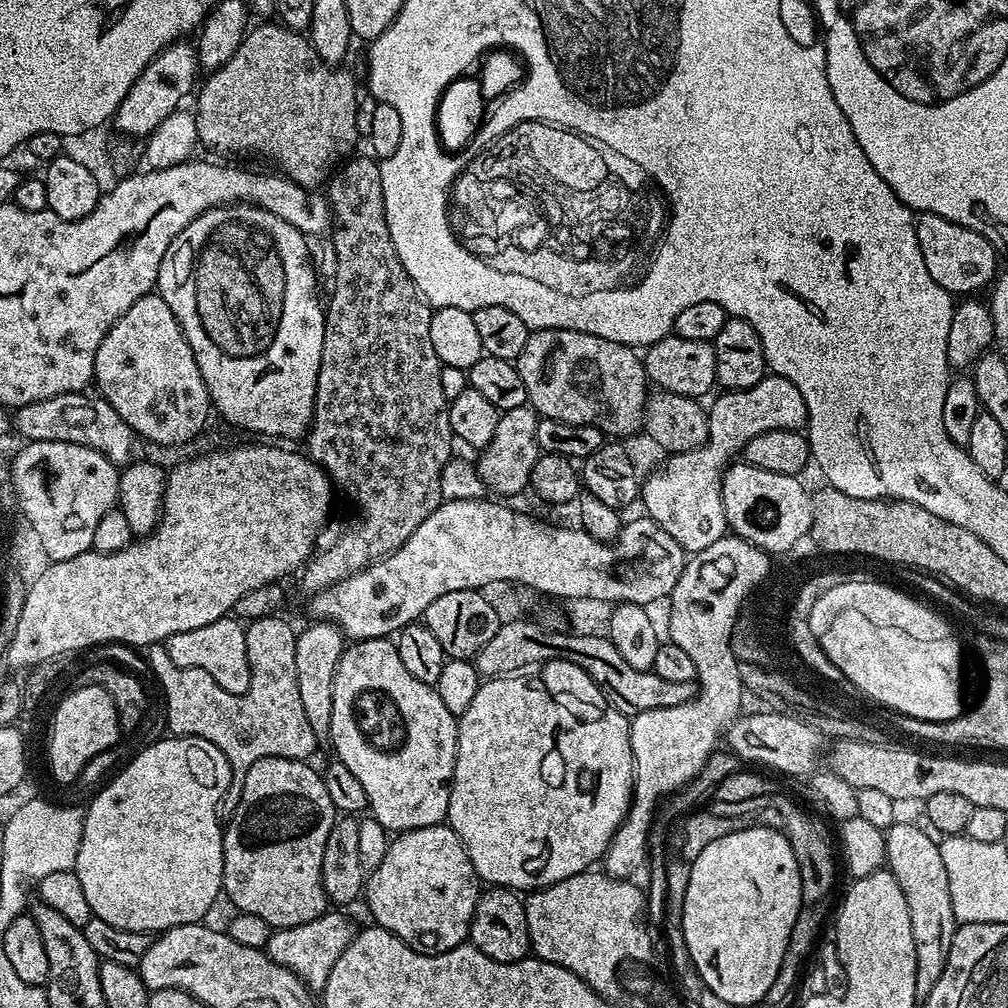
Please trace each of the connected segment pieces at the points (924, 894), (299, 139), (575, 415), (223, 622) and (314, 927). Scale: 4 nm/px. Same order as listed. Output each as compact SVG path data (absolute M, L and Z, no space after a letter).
M897 822L884 834L886 842L886 868L902 886L902 898L906 898L906 910L910 910L910 934L914 934L914 958L916 977L914 990L917 1001L924 1001L934 990L934 982L942 978L950 958L950 942L954 938L958 922L954 918L954 902L950 902L950 878L946 878L946 865L942 863L940 845L926 838L919 823Z
M260 22L257 28L255 25L245 36L242 46L238 46L238 50L234 50L230 62L226 62L226 66L222 66L217 72L207 73L208 81L204 85L202 85L203 83L199 85L194 96L194 99L196 98L194 115L198 126L198 141L203 147L205 144L206 147L213 148L216 152L261 152L262 155L276 160L277 166L275 165L275 167L298 186L316 190L321 187L320 183L324 184L333 175L334 169L341 161L353 155L352 147L358 142L355 128L355 112L358 101L356 80L350 73L343 72L345 70L343 67L333 66L324 61L318 54L318 50L314 50L311 39L305 33L290 30L279 22L268 23L272 22Z
M538 328L529 331L522 354L514 361L518 374L526 386L528 404L543 419L570 422L571 424L592 424L608 438L624 438L638 433L644 426L644 408L650 395L650 381L641 353L626 344L610 342L594 334L582 334L578 330L561 328Z
M229 614L218 618L218 622L210 622L206 626L197 626L195 630L182 630L182 634L170 634L170 638L162 641L166 654L170 654L170 662L174 666L206 670L222 690L235 696L246 694L250 690L252 671L250 658L246 650L245 625Z
M329 910L310 922L302 922L302 926L275 929L266 945L268 957L278 962L278 966L286 966L286 970L293 972L309 989L323 989L330 970L334 970L334 962L342 958L342 950L350 946L354 935L351 922L340 912L343 911Z

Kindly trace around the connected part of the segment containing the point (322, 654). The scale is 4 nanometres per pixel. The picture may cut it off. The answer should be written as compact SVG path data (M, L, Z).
M327 622L309 623L305 632L296 637L294 650L294 670L298 678L298 698L302 698L302 710L306 710L306 722L314 730L317 738L331 733L334 714L334 672L346 647L346 637L334 624Z

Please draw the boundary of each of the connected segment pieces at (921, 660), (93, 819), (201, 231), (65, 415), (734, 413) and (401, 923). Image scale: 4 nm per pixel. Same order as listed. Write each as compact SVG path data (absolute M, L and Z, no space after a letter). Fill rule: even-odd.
M840 616L840 620L827 621L825 632L819 633L821 650L841 672L845 681L852 683L860 692L865 692L872 700L877 700L884 708L892 708L893 713L910 715L916 719L948 720L954 719L962 711L960 705L960 644L956 636L951 640L936 640L936 644L922 646L906 646L906 636L900 632L880 632L880 628L872 628L868 620L860 620L860 616Z
M165 735L165 740L156 740L149 748L144 748L96 797L92 800L92 805L87 805L84 813L84 833L82 834L82 842L78 846L78 858L76 859L76 867L74 869L78 882L82 882L82 891L86 893L86 902L90 902L90 910L93 916L102 918L102 922L110 922L110 926L118 926L122 930L134 930L135 932L147 932L149 934L159 934L165 932L167 928L174 926L182 926L183 924L198 924L205 919L204 915L211 910L216 904L216 899L221 899L222 889L224 886L224 833L222 831L222 816L216 813L216 807L220 804L220 799L228 792L228 787L232 784L234 773L232 767L228 765L226 754L222 754L222 750L218 750L218 746L214 746L214 742L210 742L201 736L173 736Z
M233 204L222 208L208 208L182 234L170 242L166 254L160 263L156 288L158 295L164 299L166 306L174 310L174 318L178 318L178 326L182 326L182 334L186 334L186 342L190 342L190 350L194 350L194 358L198 362L198 370L202 370L202 378L206 382L208 399L211 407L220 411L220 416L228 424L236 428L245 428L248 432L257 432L260 438L275 438L280 442L292 442L305 435L312 422L312 411L316 405L316 383L318 370L322 362L322 338L324 337L324 314L322 300L316 297L316 272L312 269L312 256L308 253L309 241L290 222L282 222L274 214L256 207L255 204Z
M67 392L54 398L46 398L42 402L30 402L15 409L10 424L21 436L21 441L37 440L38 442L74 442L78 446L90 446L90 450L98 450L111 464L126 466L133 460L143 459L154 462L166 470L171 470L178 463L177 445L149 444L137 436L136 431L102 398L88 396L84 392Z
M765 374L754 386L746 390L724 390L719 393L721 396L713 402L712 408L707 409L708 413L708 436L707 442L702 447L695 448L692 452L678 452L667 457L661 468L656 468L642 480L642 487L638 493L639 499L644 500L644 508L647 519L654 521L678 546L682 546L685 553L691 554L706 550L713 542L718 542L729 531L728 519L725 514L725 507L722 506L721 480L729 464L743 453L746 442L758 434L766 434L770 430L782 430L791 428L800 430L808 423L806 414L806 402L802 402L802 394L798 386L781 376Z
M447 823L435 824L434 826L422 826L418 830L410 830L409 832L401 832L393 835L388 841L388 849L386 856L382 858L382 862L378 862L378 866L373 872L367 873L366 876L366 900L368 896L368 912L373 916L375 927L390 930L402 942L406 942L415 952L423 952L426 956L433 956L439 952L446 950L454 950L459 944L465 943L469 939L468 931L472 925L474 918L474 906L478 902L482 891L482 881L477 876L474 866L470 862L470 858L466 854L466 850L462 846L462 842L458 838L458 834L454 834L454 830L449 828Z

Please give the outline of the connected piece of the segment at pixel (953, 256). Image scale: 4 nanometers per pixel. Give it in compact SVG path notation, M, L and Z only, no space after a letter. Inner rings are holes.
M929 212L916 216L916 233L926 270L930 270L930 278L934 278L938 286L953 294L976 294L979 288L987 289L995 281L998 275L998 253L996 247L982 234Z

